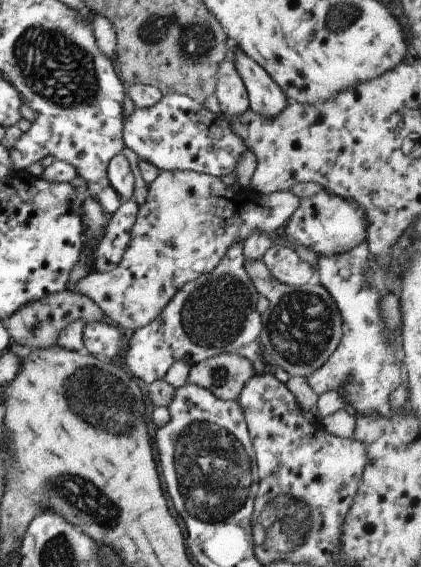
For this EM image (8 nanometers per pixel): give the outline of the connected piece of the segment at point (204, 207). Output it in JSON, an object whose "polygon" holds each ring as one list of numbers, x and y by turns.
{"polygon":[[162,170,147,187,145,203,139,206,131,239,120,264,107,273,92,271,75,284,75,292,92,299,114,323,135,331,158,317,186,283,214,271,232,245,244,243,256,231,274,234,298,210,301,203,289,190,266,195,253,189,234,191,232,186,226,186,220,178,187,170]]}

